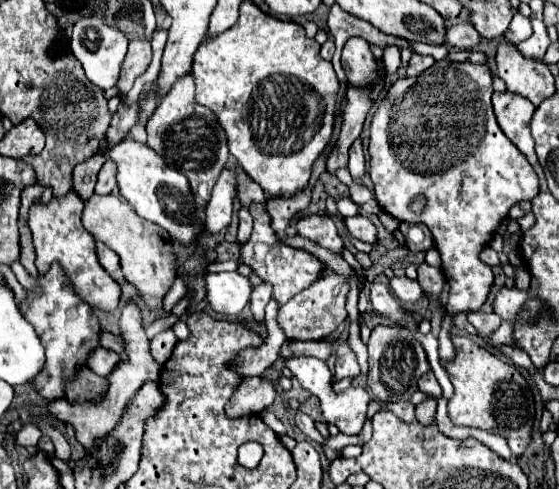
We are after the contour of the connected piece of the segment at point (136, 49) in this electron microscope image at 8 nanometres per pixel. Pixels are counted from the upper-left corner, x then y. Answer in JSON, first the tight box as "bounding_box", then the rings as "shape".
{"bounding_box":[116,41,152,97],"shape":[[[132,41],[128,45],[128,55],[122,63],[122,75],[116,83],[116,89],[118,89],[118,97],[124,97],[132,85],[134,85],[134,79],[140,77],[148,65],[152,61],[152,47],[150,47],[150,41]]]}

